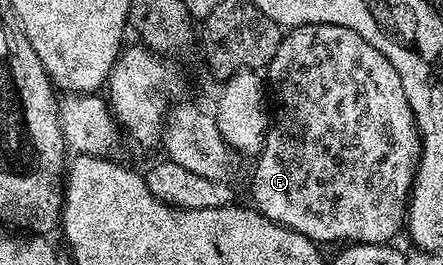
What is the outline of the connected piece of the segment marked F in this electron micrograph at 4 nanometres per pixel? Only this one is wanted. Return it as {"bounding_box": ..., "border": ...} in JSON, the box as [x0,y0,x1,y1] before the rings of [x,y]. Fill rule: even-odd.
{"bounding_box":[252,24,421,244],"border":[[[304,24],[302,28],[295,28],[286,31],[281,37],[281,45],[279,50],[275,50],[275,58],[267,66],[267,84],[271,89],[271,100],[277,105],[271,108],[271,123],[268,126],[268,132],[265,134],[265,141],[262,142],[261,151],[255,156],[257,165],[253,168],[253,200],[252,207],[258,212],[262,212],[269,220],[274,220],[276,224],[281,224],[285,228],[295,230],[299,234],[303,234],[308,240],[314,242],[322,242],[321,240],[345,240],[341,242],[356,242],[359,244],[387,244],[394,238],[393,235],[397,231],[404,229],[407,224],[407,205],[409,203],[409,194],[413,191],[413,176],[417,172],[417,164],[421,161],[421,132],[417,128],[417,123],[413,117],[411,106],[407,102],[407,94],[403,94],[403,82],[399,82],[399,74],[395,74],[395,66],[391,66],[391,62],[387,62],[387,58],[383,58],[383,54],[379,54],[379,50],[375,50],[375,46],[371,46],[371,42],[363,42],[363,38],[359,38],[359,34],[355,34],[355,30],[347,30],[347,26],[331,26],[330,24]]]}

